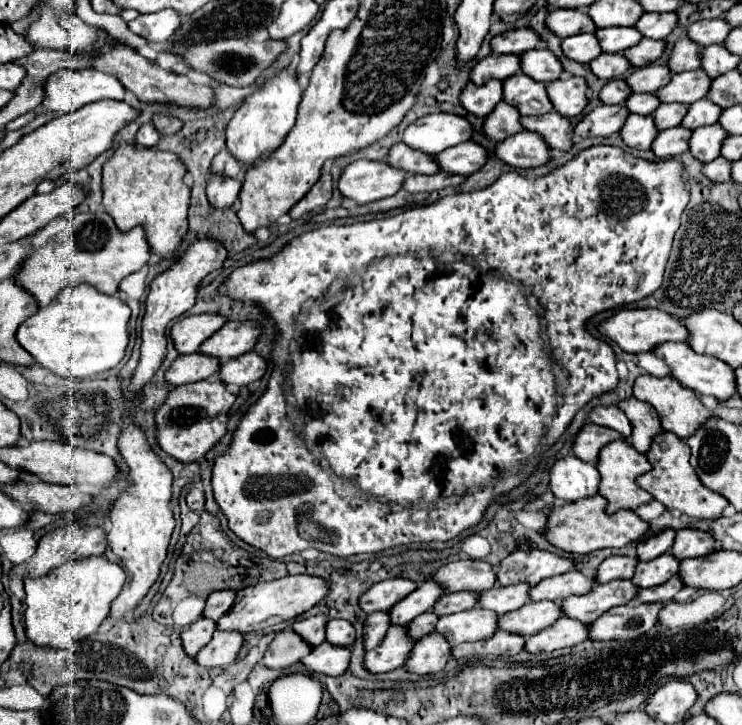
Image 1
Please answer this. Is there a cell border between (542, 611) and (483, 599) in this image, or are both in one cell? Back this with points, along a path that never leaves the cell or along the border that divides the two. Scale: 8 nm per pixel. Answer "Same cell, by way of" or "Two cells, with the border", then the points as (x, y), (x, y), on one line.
Two cells, with the border (499, 615), (507, 614), (508, 612), (518, 610), (518, 608), (525, 606), (526, 602), (529, 601)

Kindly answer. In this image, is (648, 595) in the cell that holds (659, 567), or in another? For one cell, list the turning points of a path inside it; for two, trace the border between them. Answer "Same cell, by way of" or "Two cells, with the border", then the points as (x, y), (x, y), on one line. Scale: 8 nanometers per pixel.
Two cells, with the border (639, 589), (654, 588), (654, 586), (666, 583), (670, 578), (678, 575)

